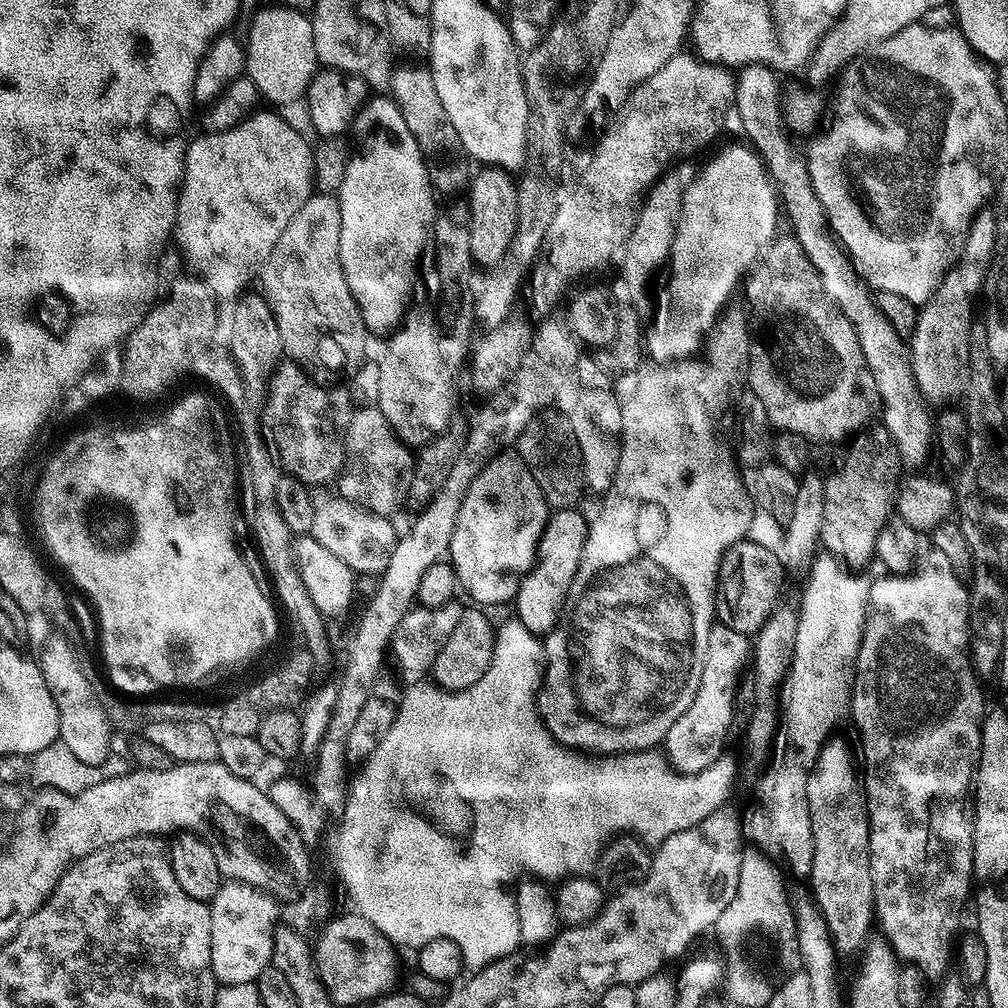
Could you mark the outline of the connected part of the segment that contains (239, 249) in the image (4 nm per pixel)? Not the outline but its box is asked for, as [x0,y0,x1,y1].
[174,110,314,297]

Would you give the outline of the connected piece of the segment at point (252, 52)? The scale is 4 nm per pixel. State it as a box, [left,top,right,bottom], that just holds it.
[244,6,318,105]

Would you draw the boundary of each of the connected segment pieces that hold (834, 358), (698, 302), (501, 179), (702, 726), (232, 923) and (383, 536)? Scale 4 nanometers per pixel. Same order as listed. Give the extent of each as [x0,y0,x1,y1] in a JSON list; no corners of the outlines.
[[747,234,881,445],[646,144,773,362],[466,166,518,266],[662,622,753,774],[209,882,280,985],[310,499,398,578]]

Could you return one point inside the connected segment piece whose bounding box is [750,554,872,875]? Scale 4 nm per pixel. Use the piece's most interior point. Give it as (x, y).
(831, 620)

